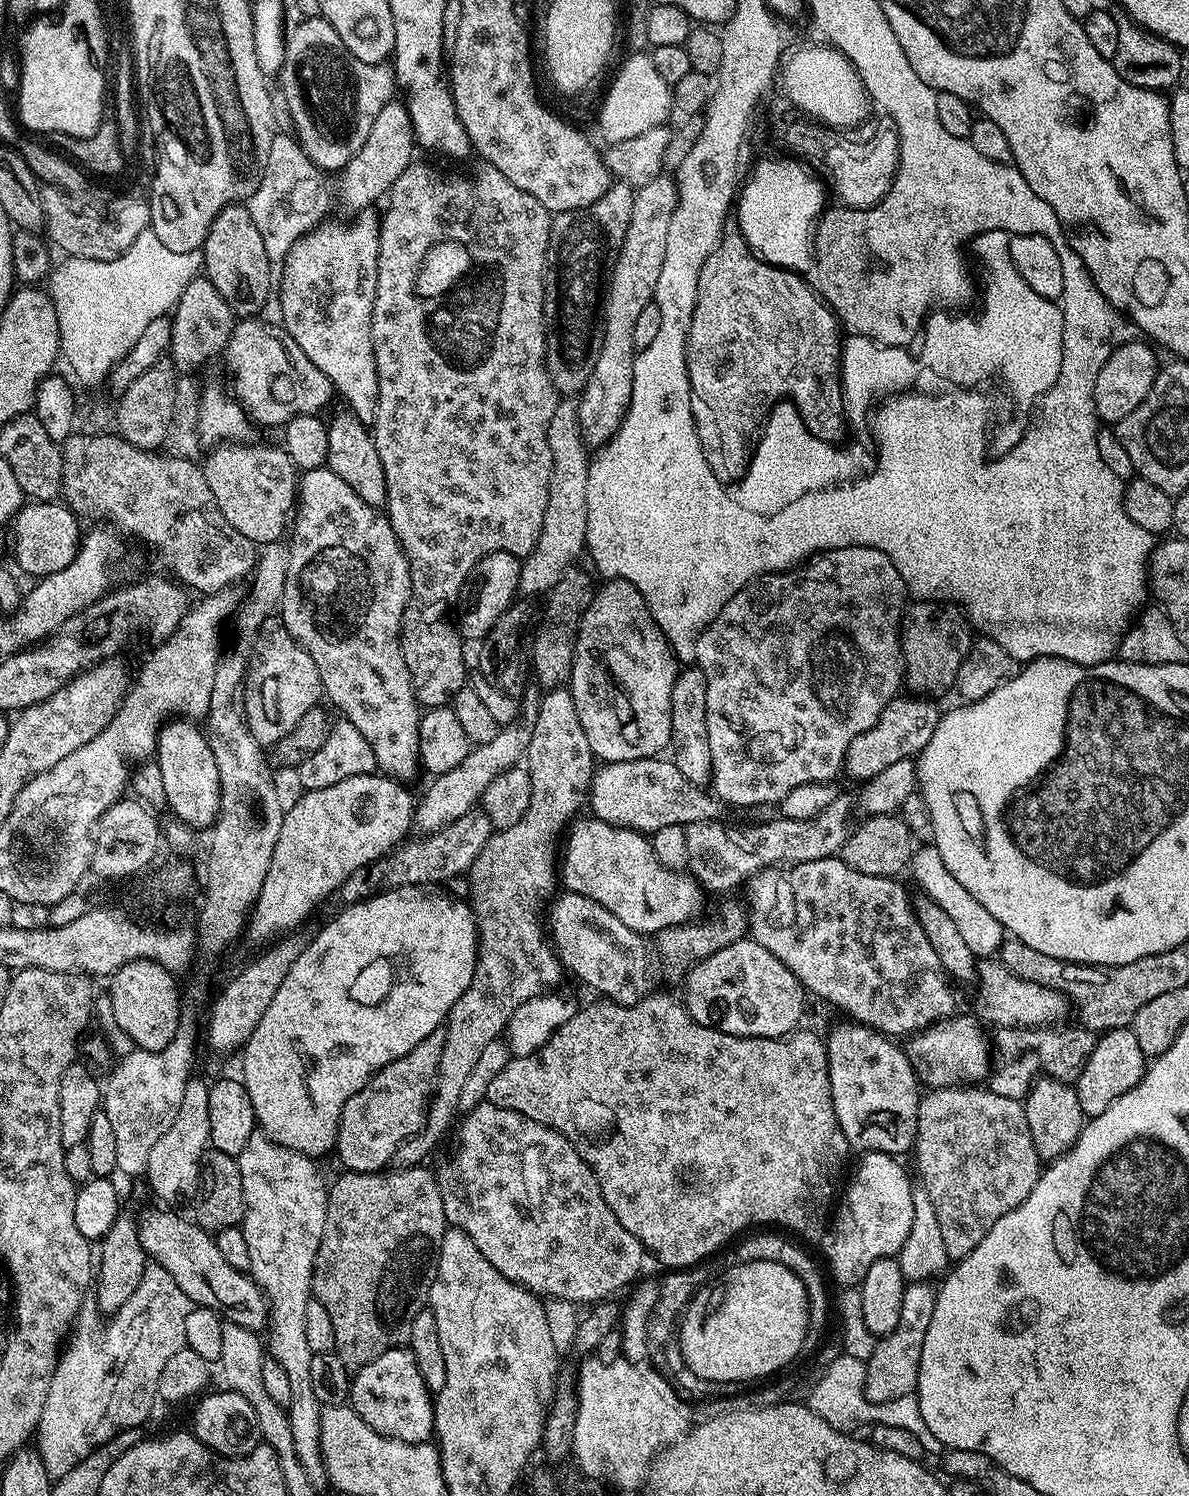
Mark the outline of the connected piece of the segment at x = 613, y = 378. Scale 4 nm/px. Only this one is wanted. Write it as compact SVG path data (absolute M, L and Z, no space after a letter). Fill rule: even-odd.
M661 174L654 178L654 182L646 182L646 186L635 189L635 193L628 233L602 296L600 353L584 391L579 393L576 405L580 436L592 450L603 449L612 435L620 429L624 415L628 412L637 353L634 346L634 325L641 311L647 304L653 303L656 295L658 274L662 274L662 261L666 258L670 218L674 218L678 202L676 181L668 174Z

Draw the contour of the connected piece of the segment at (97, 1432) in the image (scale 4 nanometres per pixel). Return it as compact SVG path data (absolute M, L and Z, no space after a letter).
M149 1263L134 1294L111 1313L112 1321L105 1326L104 1333L93 1344L74 1344L69 1350L67 1347L50 1382L50 1394L46 1394L46 1406L42 1406L42 1418L34 1438L49 1476L57 1478L69 1473L120 1431L139 1428L145 1423L143 1420L152 1412L152 1403L157 1403L158 1378L166 1361L186 1347L186 1314L190 1314L192 1307L192 1300L178 1290L178 1282L160 1264Z

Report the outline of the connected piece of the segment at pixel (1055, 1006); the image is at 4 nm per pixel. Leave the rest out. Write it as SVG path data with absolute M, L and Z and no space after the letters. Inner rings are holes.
M984 958L977 963L976 974L980 984L981 1006L978 1016L981 1021L989 1020L996 1028L1043 1028L1056 1026L1070 1012L1070 1001L1063 992L1047 988L1026 978L1018 978L996 958Z

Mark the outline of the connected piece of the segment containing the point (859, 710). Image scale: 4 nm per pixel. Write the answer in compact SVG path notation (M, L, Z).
M834 548L830 552L819 553L815 559L803 566L797 566L786 572L773 572L767 576L761 576L759 580L753 580L742 590L738 590L738 594L734 594L734 598L730 598L730 602L726 602L726 606L722 606L722 610L714 618L714 622L710 622L710 626L698 638L698 646L696 647L696 664L706 674L706 730L710 730L710 758L712 759L712 783L710 788L716 800L723 802L725 805L727 805L726 803L737 804L740 808L756 808L759 804L776 806L779 805L782 798L786 798L786 794L790 794L790 790L794 790L794 786L832 782L837 779L836 775L841 775L846 750L850 746L850 742L854 742L854 738L858 738L858 734L870 730L870 726L874 726L874 722L878 722L882 710L898 695L904 684L904 655L900 649L900 621L904 618L906 607L904 596L906 597L906 589L902 574L882 550L877 548Z

